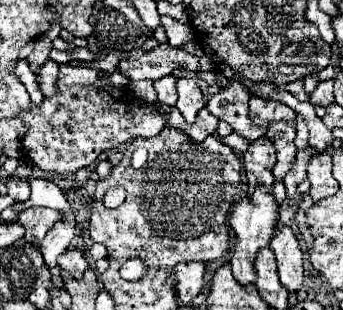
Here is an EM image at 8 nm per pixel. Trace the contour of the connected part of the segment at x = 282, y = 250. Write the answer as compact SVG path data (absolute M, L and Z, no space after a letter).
M279 222L275 228L275 238L269 246L277 258L281 284L289 290L289 294L295 294L303 284L303 252L299 250L295 234Z

